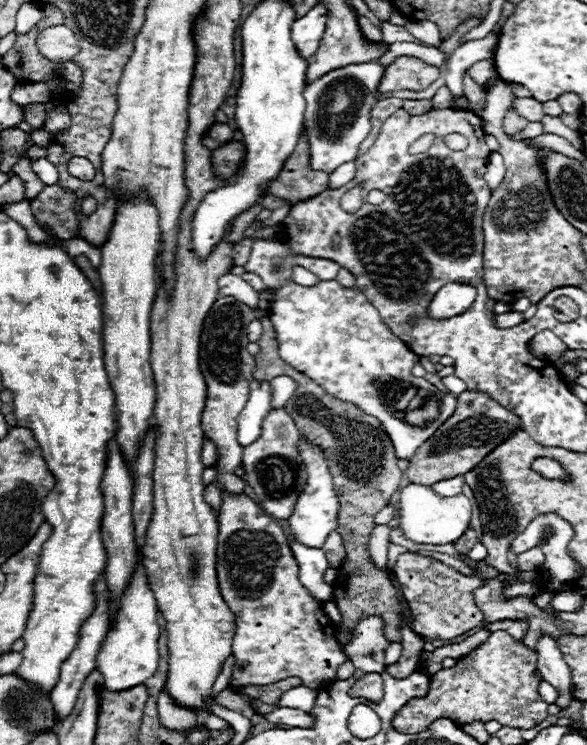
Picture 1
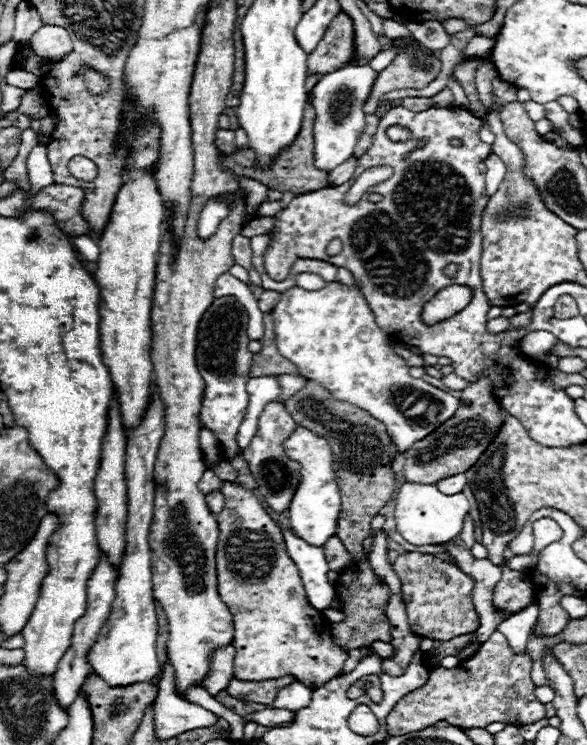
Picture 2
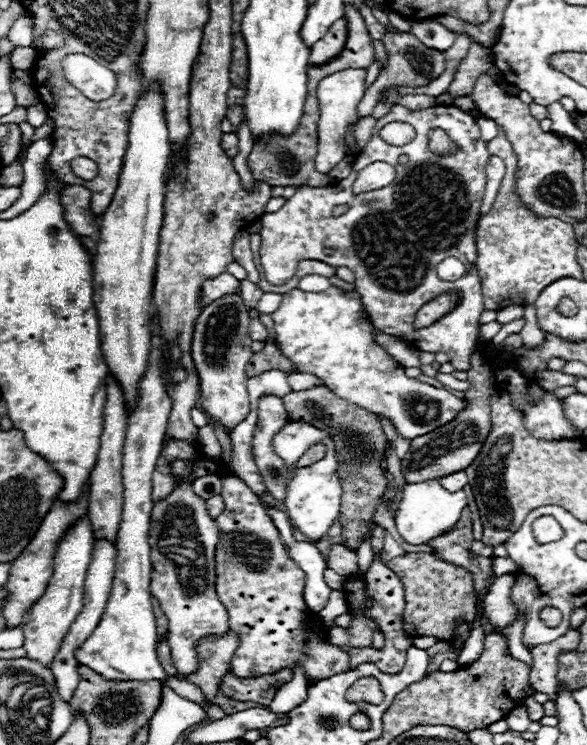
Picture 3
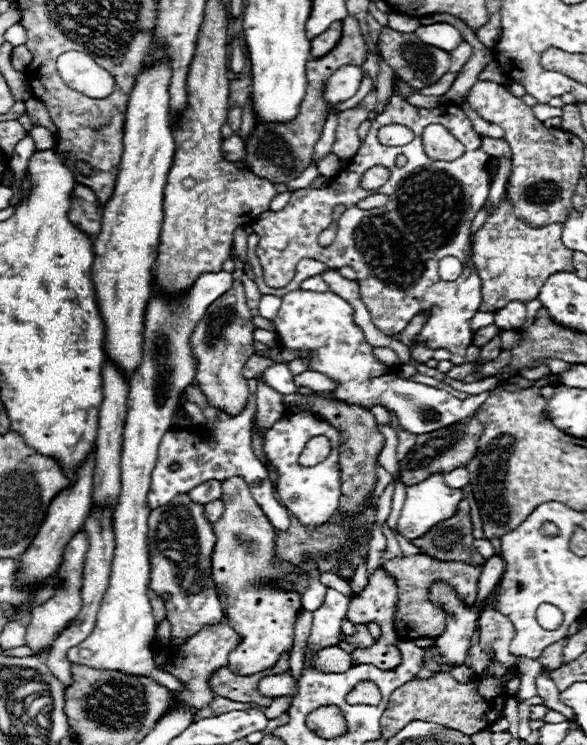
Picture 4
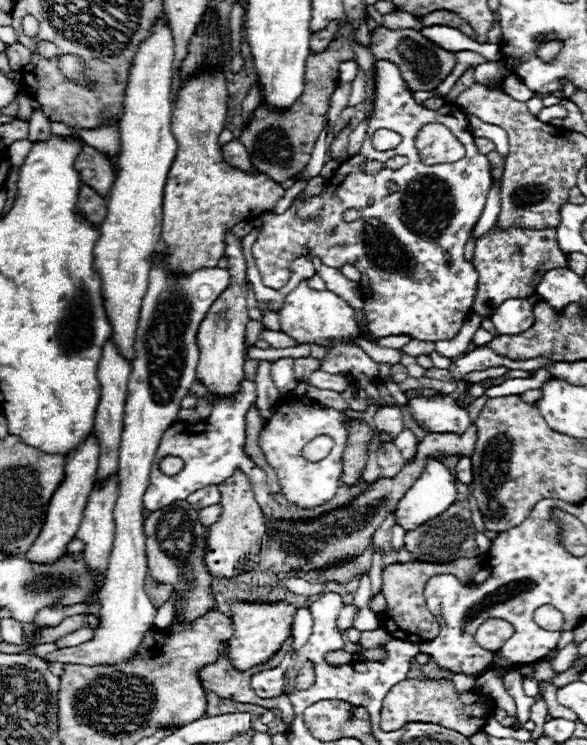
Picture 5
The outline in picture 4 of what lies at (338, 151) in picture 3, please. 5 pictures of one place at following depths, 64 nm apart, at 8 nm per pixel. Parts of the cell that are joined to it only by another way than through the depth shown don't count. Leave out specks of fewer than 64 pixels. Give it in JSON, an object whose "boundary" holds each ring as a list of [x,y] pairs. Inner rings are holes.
{"boundary":[[[342,66],[338,72],[326,80],[324,86],[324,100],[330,104],[336,104],[338,100],[352,98],[362,82],[362,70],[358,66]],[[330,152],[328,156],[324,156],[324,158],[318,162],[318,172],[320,172],[322,176],[334,176],[338,162],[340,162],[340,158],[338,158],[334,152]]]}

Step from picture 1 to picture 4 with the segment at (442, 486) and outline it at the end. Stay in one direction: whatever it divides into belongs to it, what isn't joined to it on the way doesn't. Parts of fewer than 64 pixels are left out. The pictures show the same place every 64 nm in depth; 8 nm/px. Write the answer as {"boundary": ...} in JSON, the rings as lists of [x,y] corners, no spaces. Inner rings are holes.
{"boundary":[[[466,466],[456,468],[456,470],[452,470],[452,472],[446,474],[446,484],[450,484],[450,488],[462,488],[462,486],[468,484],[468,480],[470,480],[470,478],[468,478]]]}

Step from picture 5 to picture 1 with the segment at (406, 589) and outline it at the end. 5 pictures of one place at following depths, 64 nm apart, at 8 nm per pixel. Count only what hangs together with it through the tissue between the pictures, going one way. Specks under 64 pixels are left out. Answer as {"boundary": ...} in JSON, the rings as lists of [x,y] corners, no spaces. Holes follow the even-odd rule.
{"boundary":[[[400,554],[398,562],[394,566],[394,574],[402,592],[404,602],[410,608],[412,614],[412,630],[424,638],[438,638],[438,640],[450,640],[466,630],[474,628],[482,620],[482,612],[474,602],[474,590],[484,584],[482,578],[468,578],[456,572],[454,568],[448,568],[446,564],[420,556],[420,554]]]}

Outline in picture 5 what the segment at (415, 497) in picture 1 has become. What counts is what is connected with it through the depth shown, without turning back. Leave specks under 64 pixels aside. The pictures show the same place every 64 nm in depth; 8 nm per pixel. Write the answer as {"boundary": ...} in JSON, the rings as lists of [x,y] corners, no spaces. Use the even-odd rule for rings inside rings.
{"boundary":[[[430,460],[422,478],[414,482],[414,486],[400,500],[400,508],[396,512],[398,524],[408,532],[420,528],[434,516],[440,516],[454,504],[458,492],[454,486],[454,478],[450,470]]]}

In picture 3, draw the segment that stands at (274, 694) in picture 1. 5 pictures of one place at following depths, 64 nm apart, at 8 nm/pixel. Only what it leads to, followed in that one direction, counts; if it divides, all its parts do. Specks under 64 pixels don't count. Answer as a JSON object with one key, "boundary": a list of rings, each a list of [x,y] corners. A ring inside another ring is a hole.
{"boundary":[[[282,670],[274,676],[270,674],[270,676],[260,676],[260,678],[238,678],[229,672],[220,684],[220,692],[224,692],[232,700],[258,702],[262,706],[268,706],[274,698],[278,686],[282,686],[290,680],[292,680],[290,670]]]}

